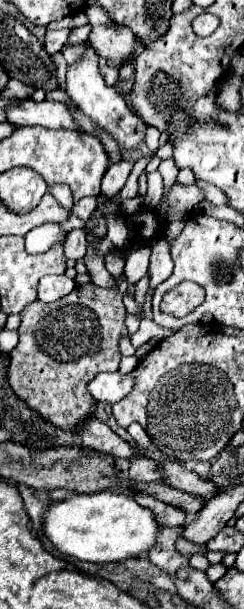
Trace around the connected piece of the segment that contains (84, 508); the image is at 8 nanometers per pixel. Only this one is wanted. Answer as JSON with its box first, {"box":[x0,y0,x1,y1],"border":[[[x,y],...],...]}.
{"box":[42,491,160,563],"border":[[[100,491],[92,495],[70,495],[62,501],[50,503],[42,515],[42,529],[52,545],[70,557],[92,563],[112,563],[136,557],[156,543],[160,527],[150,509],[138,505],[132,497],[114,491]]]}

